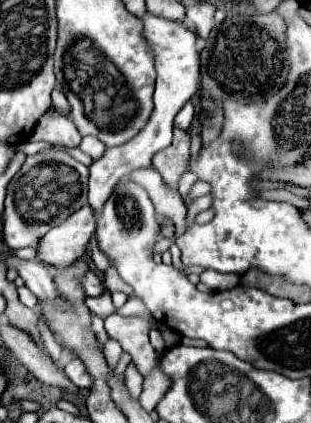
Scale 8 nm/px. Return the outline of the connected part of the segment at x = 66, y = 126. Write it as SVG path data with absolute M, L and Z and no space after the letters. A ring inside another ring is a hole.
M52 109L46 115L42 115L42 119L38 121L30 139L46 141L46 143L62 143L64 147L72 149L72 147L80 145L82 135L78 133L76 125L72 123L72 119L68 115L60 115Z

